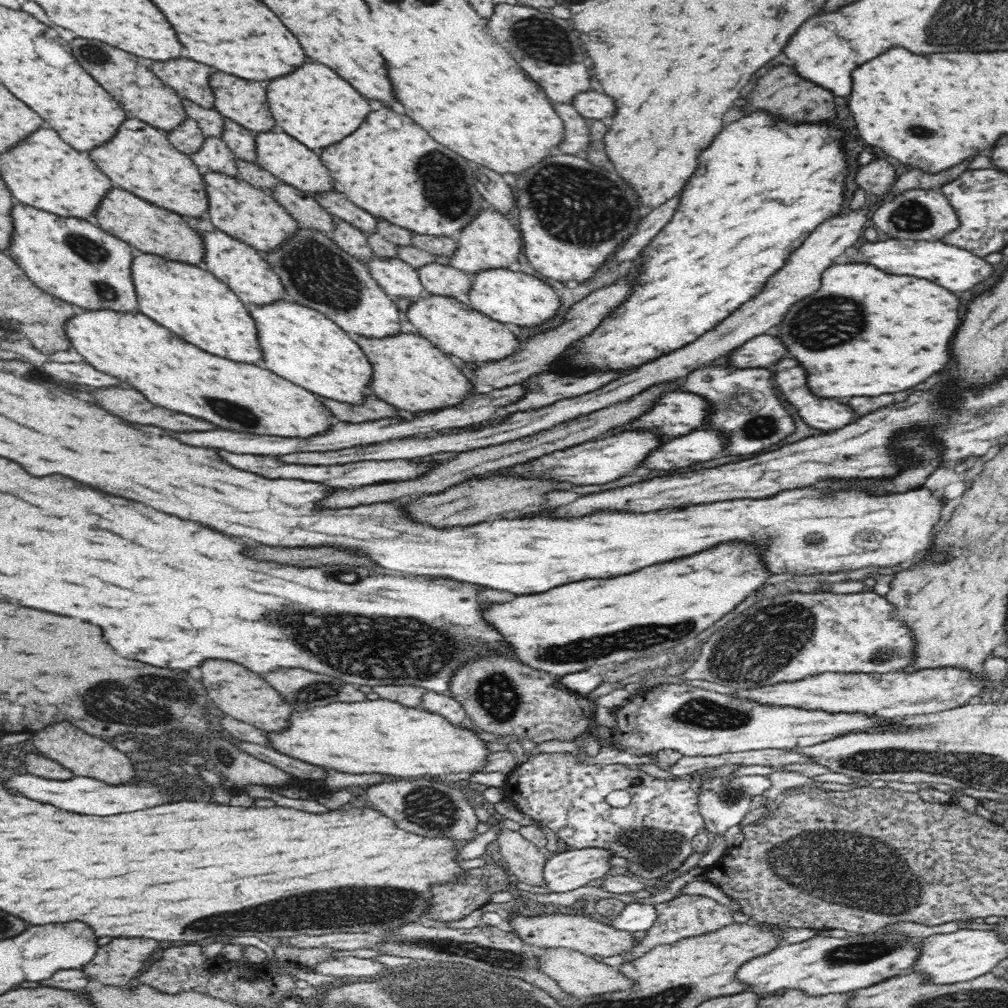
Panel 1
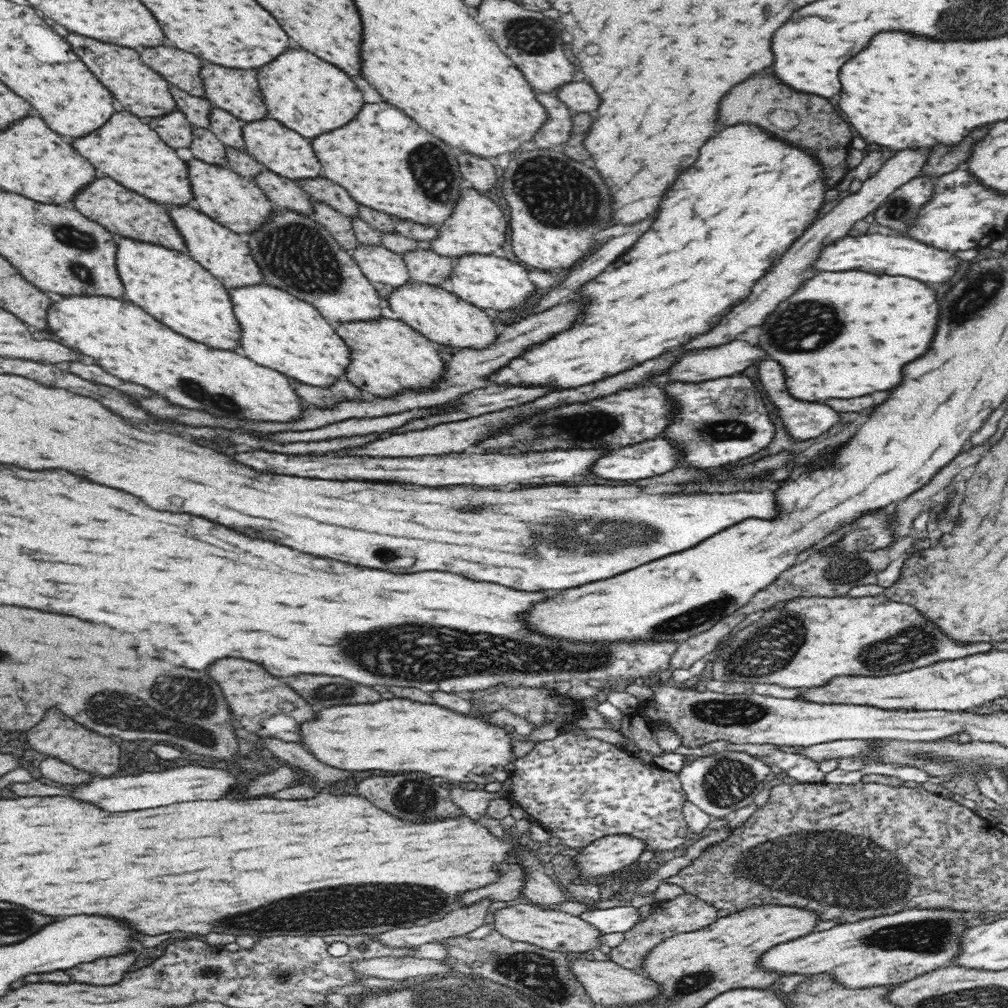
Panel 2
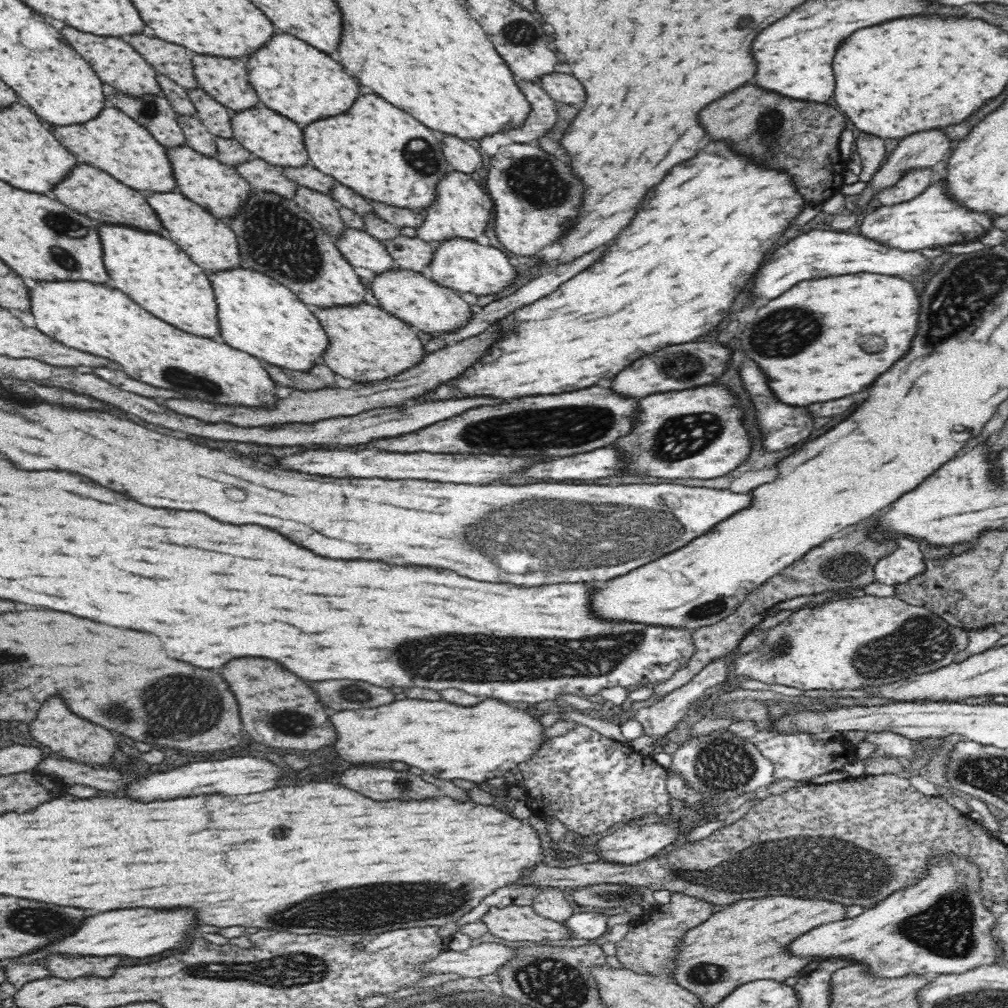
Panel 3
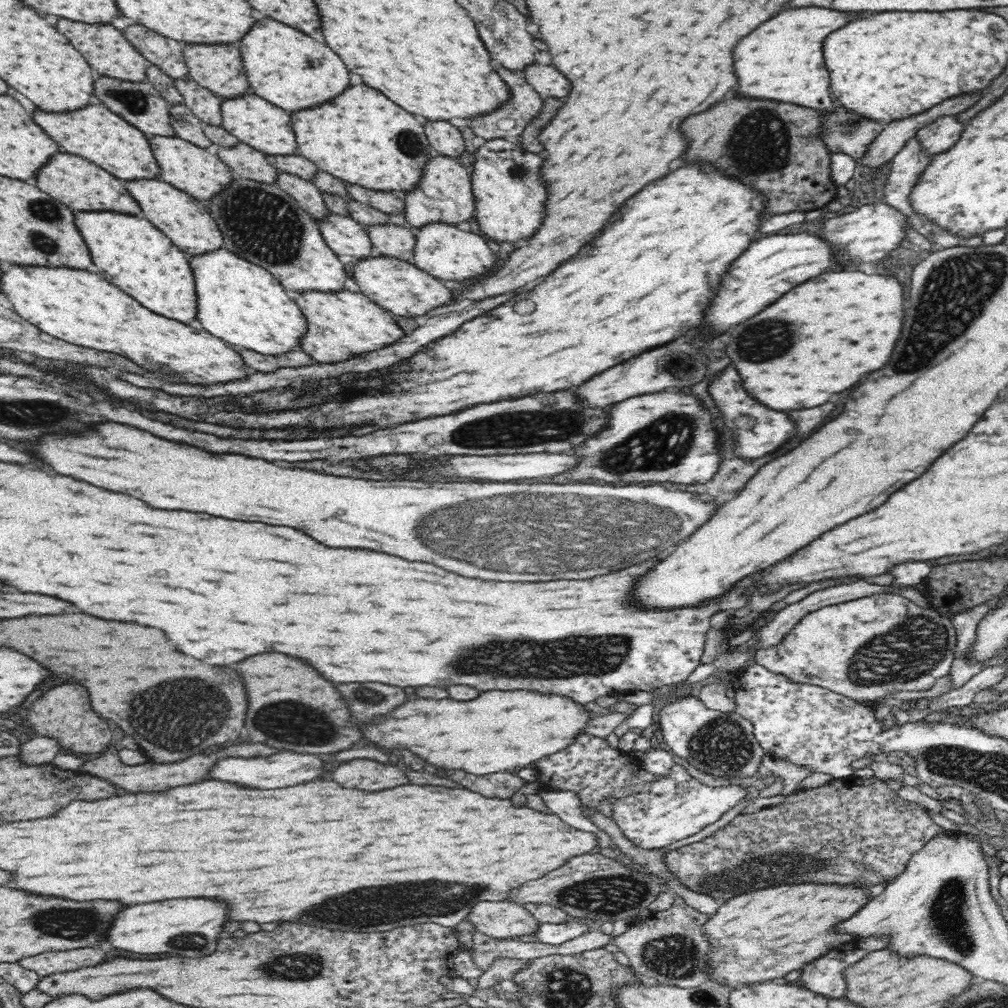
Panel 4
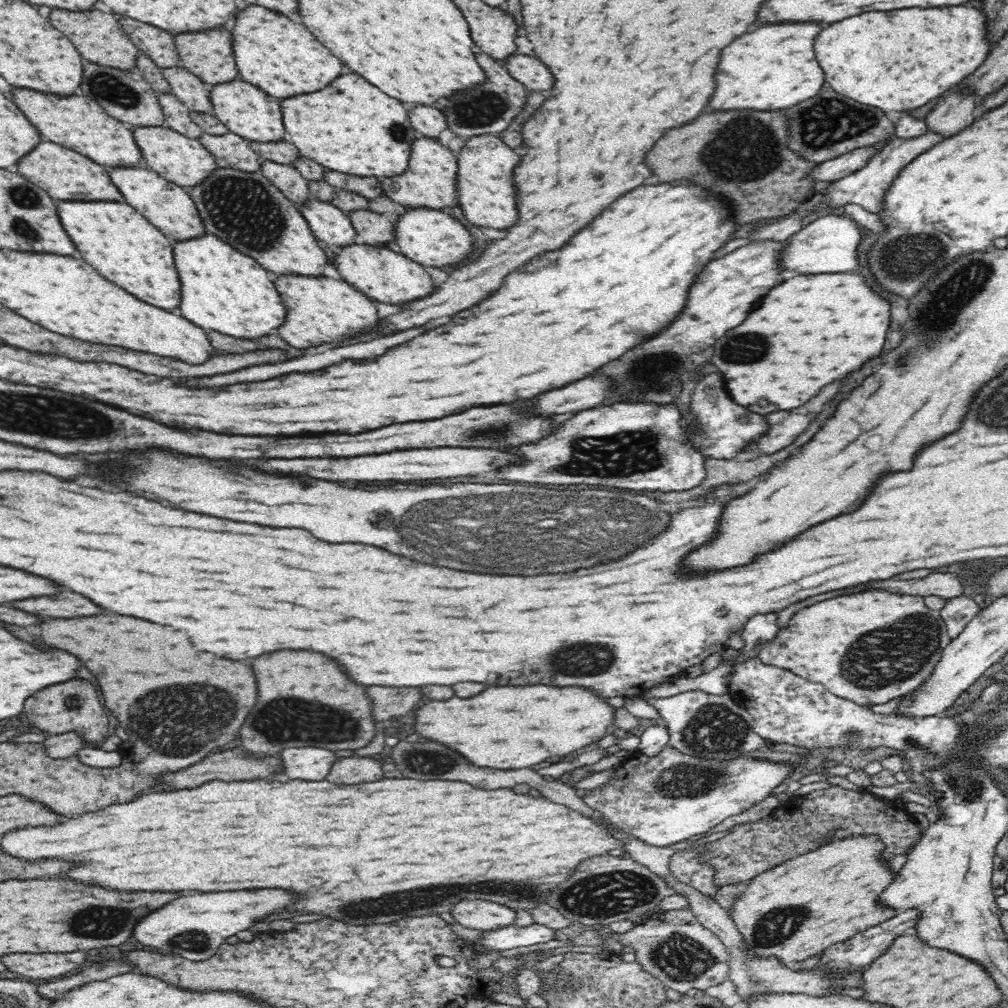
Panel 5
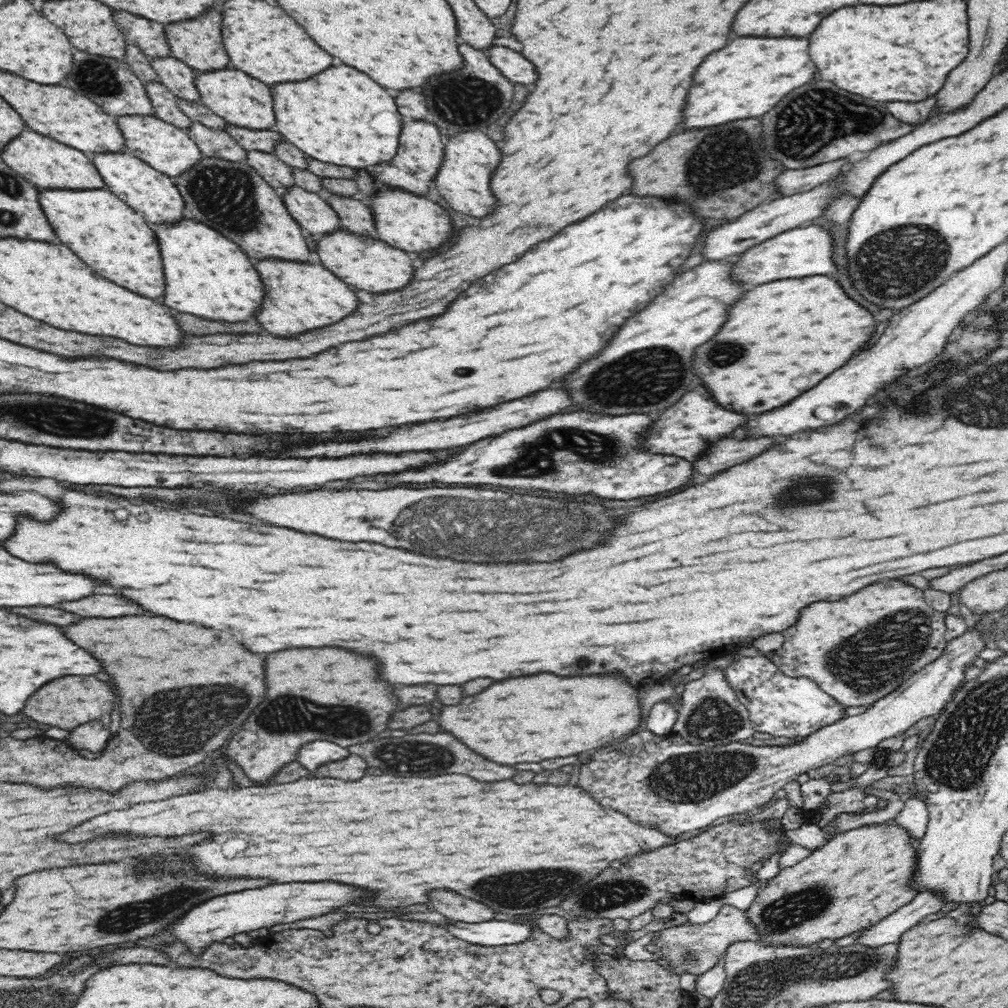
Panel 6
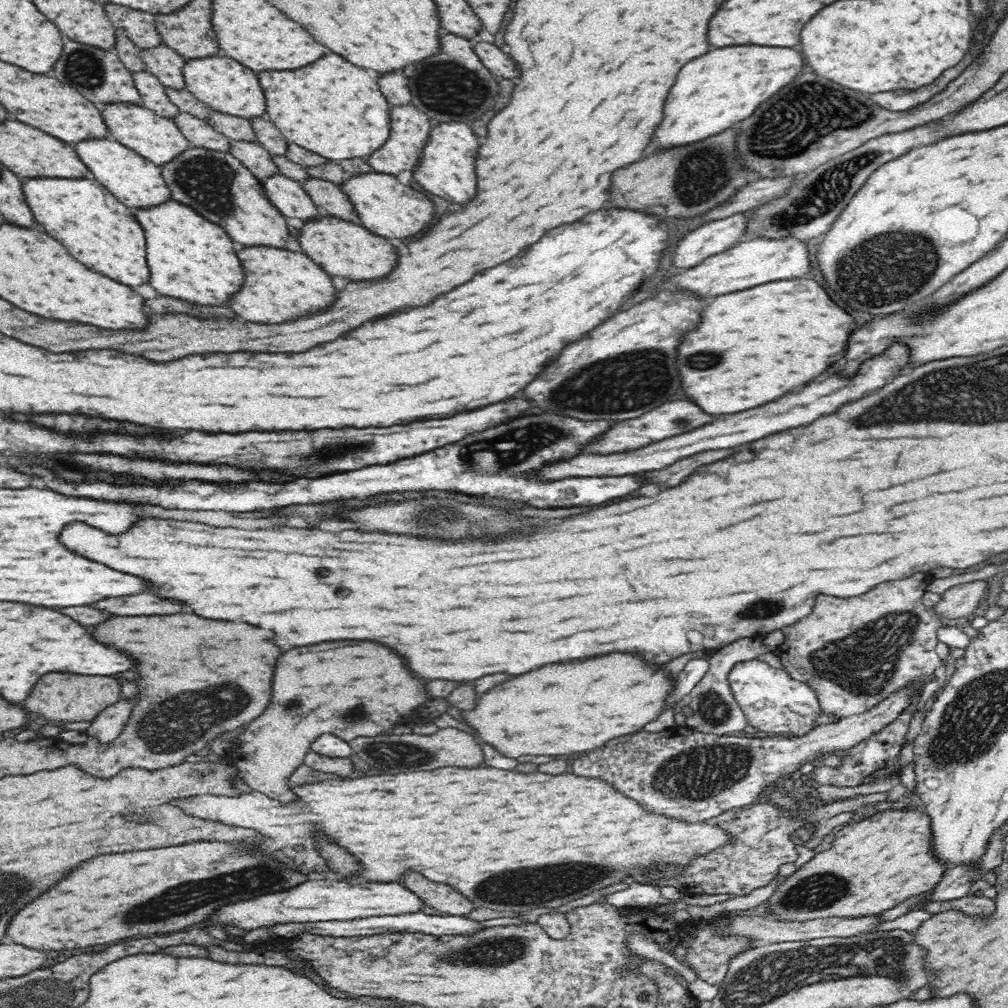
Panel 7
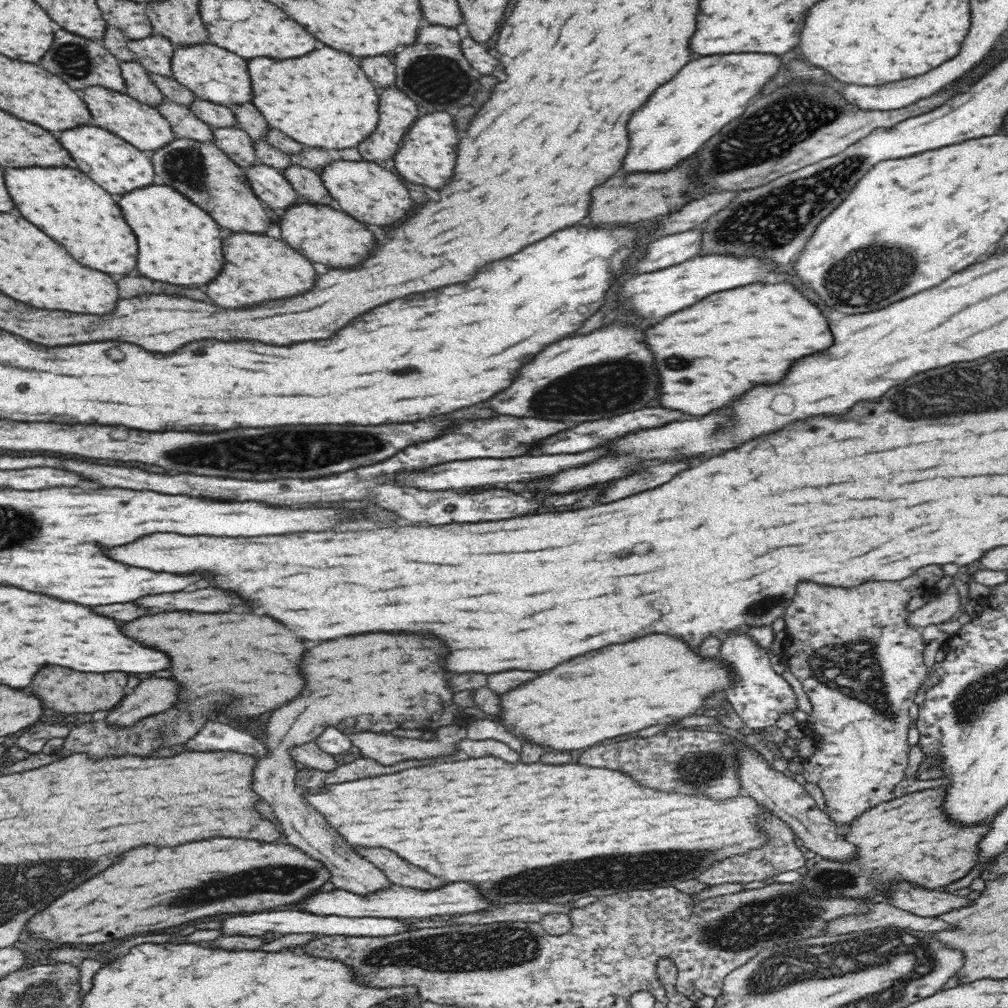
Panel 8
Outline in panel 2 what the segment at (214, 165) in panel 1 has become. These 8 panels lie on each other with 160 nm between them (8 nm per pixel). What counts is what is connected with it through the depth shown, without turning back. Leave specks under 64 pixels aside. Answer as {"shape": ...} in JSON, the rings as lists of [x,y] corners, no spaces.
{"shape":[[[193,126],[190,150],[202,162],[226,165],[225,144],[208,128]]]}

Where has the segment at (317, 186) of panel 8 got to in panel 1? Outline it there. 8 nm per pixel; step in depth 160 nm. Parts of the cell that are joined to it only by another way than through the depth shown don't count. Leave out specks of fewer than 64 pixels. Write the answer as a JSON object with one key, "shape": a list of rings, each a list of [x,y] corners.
{"shape":[[[432,261],[416,268],[416,270],[422,288],[428,290],[430,294],[456,298],[456,296],[466,296],[472,286],[472,276],[450,264]]]}

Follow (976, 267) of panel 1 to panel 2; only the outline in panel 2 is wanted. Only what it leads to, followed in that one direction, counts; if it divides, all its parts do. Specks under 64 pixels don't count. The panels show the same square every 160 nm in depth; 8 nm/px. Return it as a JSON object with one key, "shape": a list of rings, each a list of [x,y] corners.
{"shape":[[[880,231],[874,234],[849,233],[838,242],[822,248],[818,260],[812,264],[812,272],[846,272],[846,270],[864,270],[872,274],[890,274],[890,276],[908,276],[922,282],[950,282],[956,274],[960,259],[953,253],[921,244],[918,240],[902,234]]]}

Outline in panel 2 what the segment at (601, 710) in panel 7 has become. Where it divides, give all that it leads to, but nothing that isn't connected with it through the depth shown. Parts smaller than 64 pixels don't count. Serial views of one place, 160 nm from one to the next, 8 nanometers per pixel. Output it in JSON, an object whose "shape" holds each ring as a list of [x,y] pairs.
{"shape":[[[406,698],[324,708],[318,712],[316,720],[302,724],[302,738],[320,762],[334,768],[386,772],[418,770],[430,776],[442,776],[453,785],[504,782],[508,777],[504,766],[515,760],[512,736],[502,726]]]}

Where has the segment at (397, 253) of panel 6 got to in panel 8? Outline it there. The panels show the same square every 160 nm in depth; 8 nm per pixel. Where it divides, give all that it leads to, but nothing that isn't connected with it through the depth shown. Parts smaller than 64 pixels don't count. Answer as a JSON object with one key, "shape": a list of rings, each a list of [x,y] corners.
{"shape":[[[303,198],[296,200],[292,206],[282,210],[276,219],[280,226],[280,236],[289,246],[304,254],[312,262],[320,262],[334,268],[350,268],[368,258],[374,248],[374,234],[368,232],[364,223],[348,213],[322,204],[307,202]]]}

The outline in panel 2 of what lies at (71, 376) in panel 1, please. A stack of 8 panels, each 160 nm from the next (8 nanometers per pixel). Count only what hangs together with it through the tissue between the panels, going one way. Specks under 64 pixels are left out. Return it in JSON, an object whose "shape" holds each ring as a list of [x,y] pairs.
{"shape":[[[69,362],[67,364],[68,372],[76,374],[76,376],[82,376],[84,380],[92,380],[92,382],[100,382],[100,384],[106,384],[106,386],[112,386],[116,390],[122,390],[122,392],[128,392],[128,394],[138,394],[138,396],[154,396],[152,390],[144,388],[141,384],[131,383],[123,381],[121,378],[106,372],[101,365],[86,365],[81,362]]]}

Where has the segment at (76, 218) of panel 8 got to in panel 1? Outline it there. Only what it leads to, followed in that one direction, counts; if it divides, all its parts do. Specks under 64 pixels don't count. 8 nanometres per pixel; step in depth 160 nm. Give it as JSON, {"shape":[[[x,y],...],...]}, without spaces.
{"shape":[[[133,249],[130,272],[139,312],[210,354],[263,365],[254,319],[230,287],[206,268]]]}

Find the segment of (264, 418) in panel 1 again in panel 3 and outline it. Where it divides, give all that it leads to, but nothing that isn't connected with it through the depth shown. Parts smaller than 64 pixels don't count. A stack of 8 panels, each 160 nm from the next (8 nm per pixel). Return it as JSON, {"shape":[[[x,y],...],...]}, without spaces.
{"shape":[[[42,280],[26,289],[30,312],[40,332],[70,348],[117,362],[130,378],[220,404],[274,406],[279,398],[261,359],[164,322],[110,283]]]}

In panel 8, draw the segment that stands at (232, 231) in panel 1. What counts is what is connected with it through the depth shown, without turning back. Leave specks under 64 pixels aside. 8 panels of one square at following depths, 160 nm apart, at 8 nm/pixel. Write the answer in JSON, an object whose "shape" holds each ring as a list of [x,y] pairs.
{"shape":[[[98,85],[86,86],[86,88],[77,90],[77,92],[87,105],[91,122],[94,125],[117,134],[120,138],[138,148],[138,150],[147,153],[152,150],[158,150],[158,148],[166,146],[166,142],[172,142],[175,138],[170,123],[159,113],[156,107],[150,107],[148,104],[140,102],[126,93]]]}

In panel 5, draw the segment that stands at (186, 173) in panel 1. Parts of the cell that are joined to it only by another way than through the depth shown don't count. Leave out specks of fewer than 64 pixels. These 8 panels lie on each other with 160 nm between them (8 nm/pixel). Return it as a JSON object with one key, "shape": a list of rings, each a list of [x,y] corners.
{"shape":[[[12,86],[10,93],[17,108],[40,133],[40,140],[56,142],[101,165],[144,166],[130,126],[112,118],[94,99],[84,95],[62,96],[19,86]]]}

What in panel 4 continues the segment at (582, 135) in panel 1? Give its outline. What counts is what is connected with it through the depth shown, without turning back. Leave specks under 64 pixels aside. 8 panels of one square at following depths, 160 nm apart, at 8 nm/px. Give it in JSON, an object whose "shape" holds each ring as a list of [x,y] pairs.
{"shape":[[[493,63],[493,69],[500,75],[500,78],[510,89],[510,98],[506,98],[503,106],[488,112],[488,114],[478,114],[470,120],[470,128],[474,136],[480,136],[490,140],[492,138],[509,138],[515,140],[522,134],[522,130],[526,128],[528,122],[538,114],[542,109],[542,98],[532,88],[529,82],[526,82],[524,73],[521,70],[508,70],[500,64]]]}

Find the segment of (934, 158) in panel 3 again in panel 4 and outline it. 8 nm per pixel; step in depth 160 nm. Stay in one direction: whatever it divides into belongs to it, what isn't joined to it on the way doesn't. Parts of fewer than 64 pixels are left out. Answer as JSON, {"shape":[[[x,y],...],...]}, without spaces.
{"shape":[[[942,116],[934,124],[924,125],[916,133],[916,137],[930,156],[946,152],[950,146],[954,146],[954,142],[958,142],[964,130],[964,124],[960,124],[958,120],[956,116]]]}

